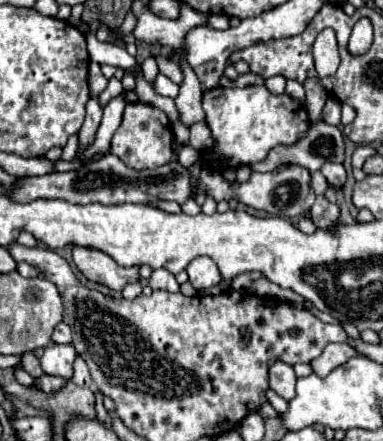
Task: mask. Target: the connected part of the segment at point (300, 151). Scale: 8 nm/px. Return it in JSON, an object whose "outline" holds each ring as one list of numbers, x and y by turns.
{"outline":[[323,121,311,123,307,135,299,139,299,143,293,143,291,147,273,147,263,163,253,163,251,169,259,173,275,171,281,165,299,165,309,171,321,169,323,163,343,163,345,159,345,143,343,133,327,125]]}

